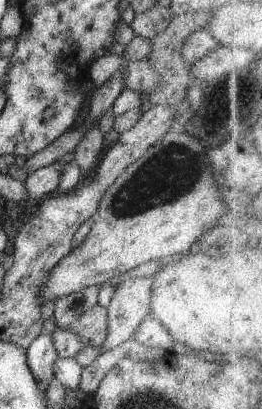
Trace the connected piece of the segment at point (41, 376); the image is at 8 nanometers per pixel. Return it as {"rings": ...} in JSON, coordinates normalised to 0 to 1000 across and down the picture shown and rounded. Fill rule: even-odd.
{"rings":[[[153,817],[99,856],[115,907],[134,917],[145,941],[179,951],[187,932],[210,922],[202,892],[225,868],[206,853],[195,819]]]}

